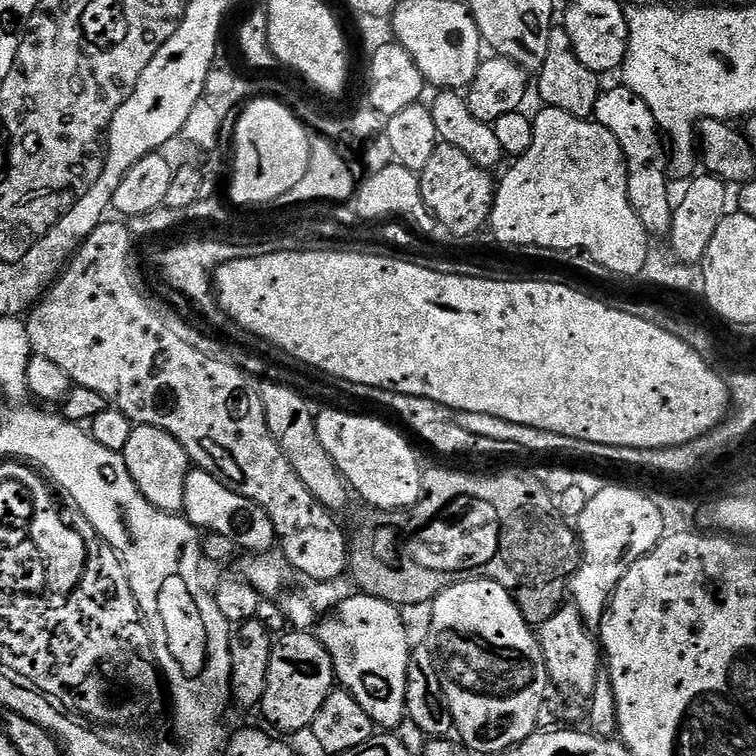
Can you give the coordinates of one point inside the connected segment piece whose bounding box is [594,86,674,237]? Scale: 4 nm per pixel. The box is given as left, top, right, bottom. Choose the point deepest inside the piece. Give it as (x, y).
(619, 110)

